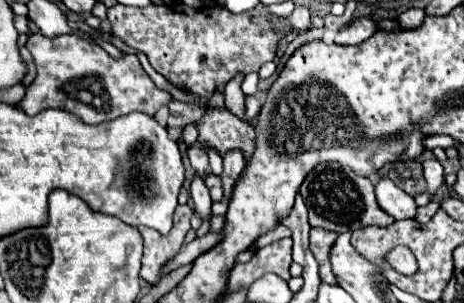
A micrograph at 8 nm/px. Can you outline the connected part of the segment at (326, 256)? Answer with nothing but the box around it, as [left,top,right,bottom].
[310,227,338,285]

